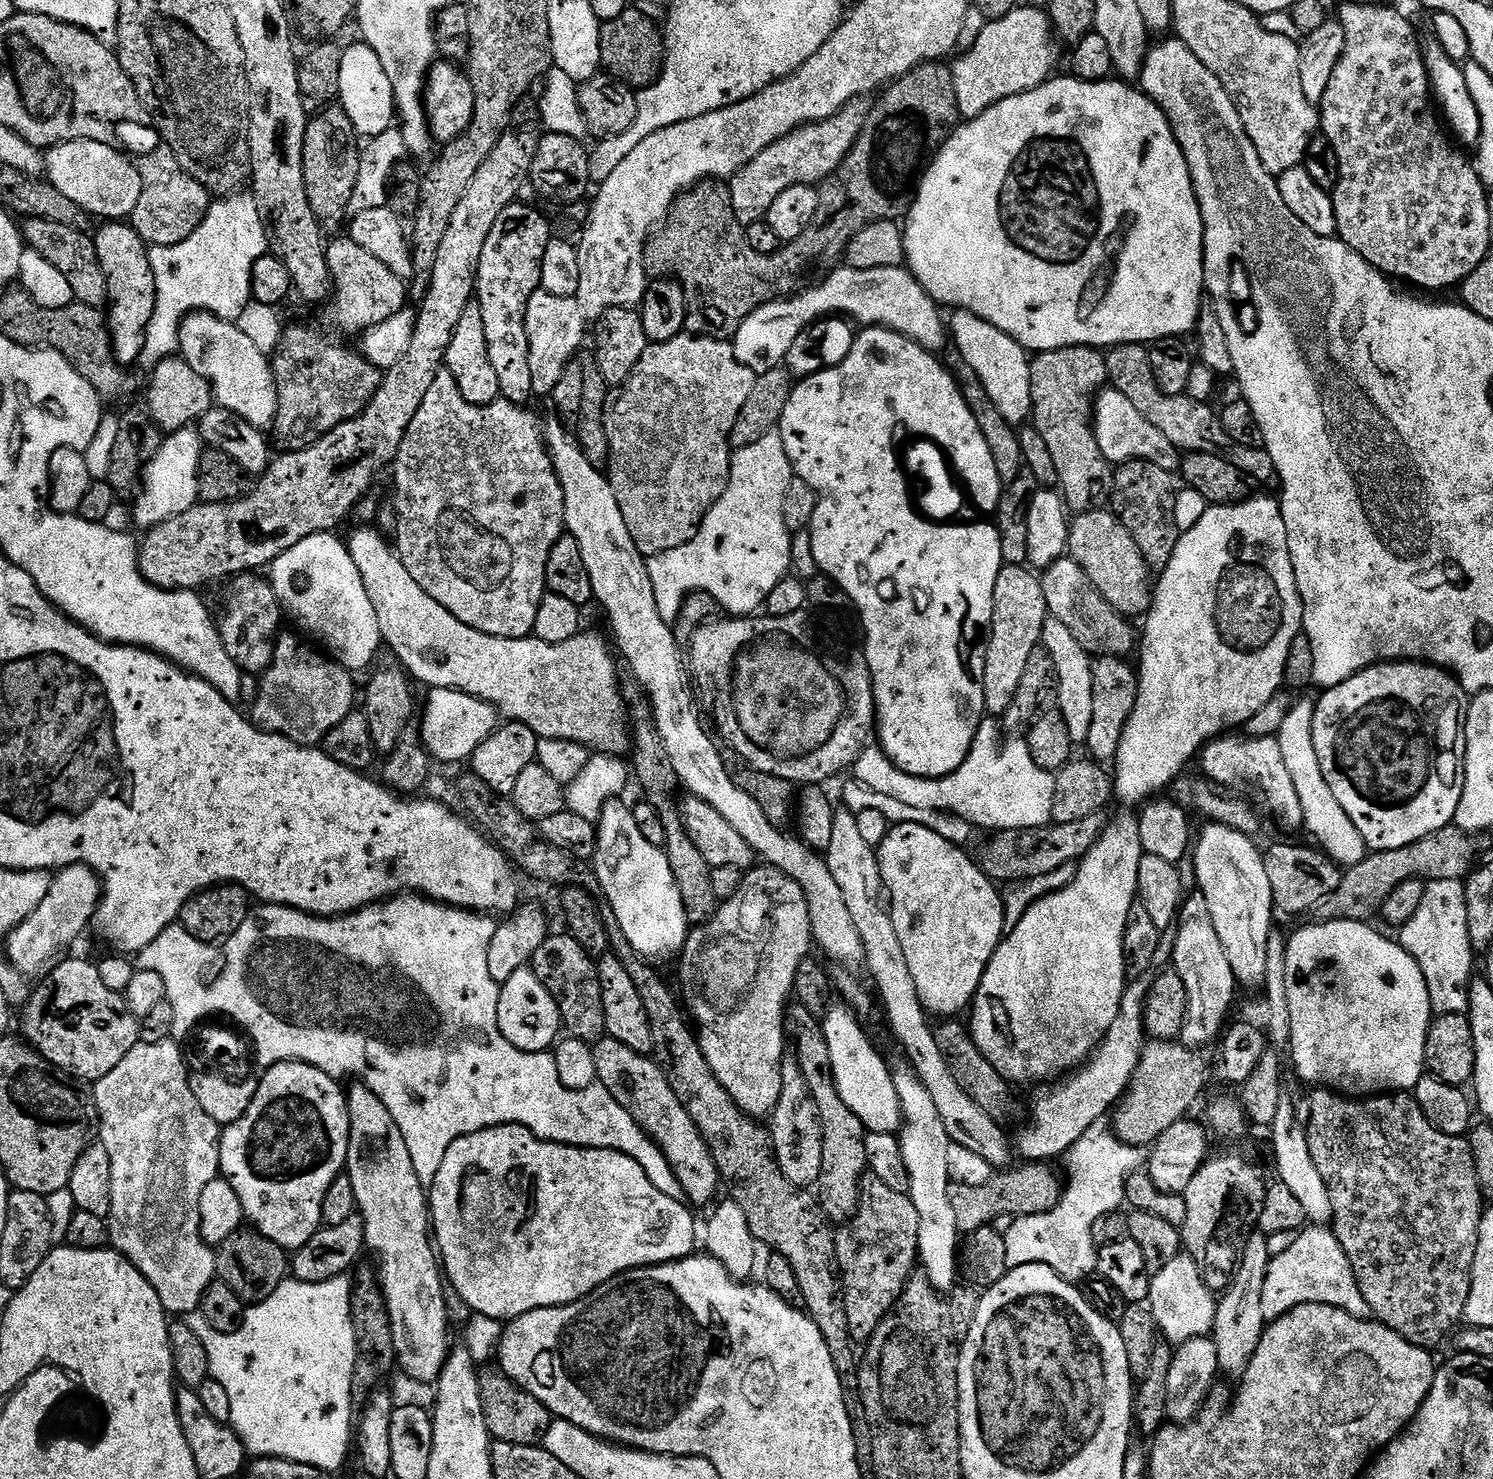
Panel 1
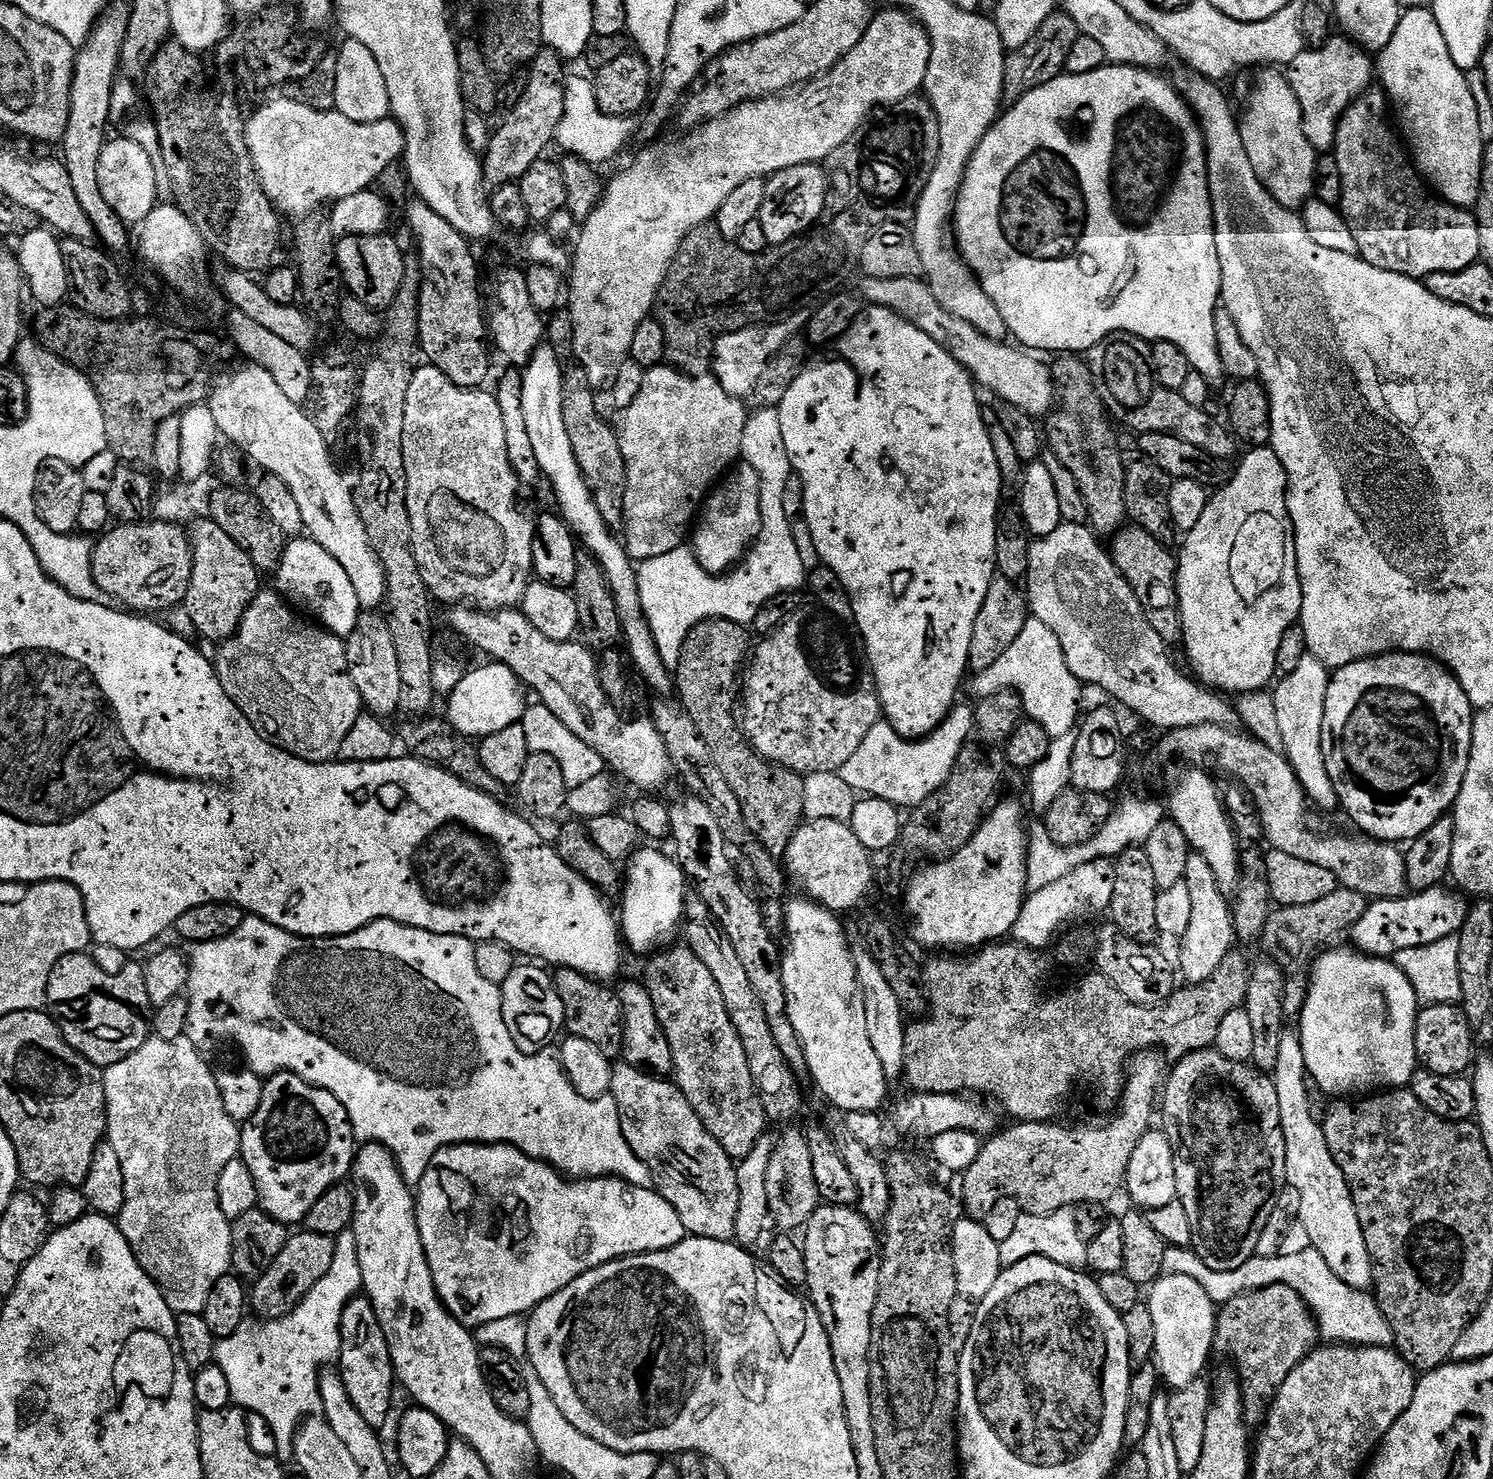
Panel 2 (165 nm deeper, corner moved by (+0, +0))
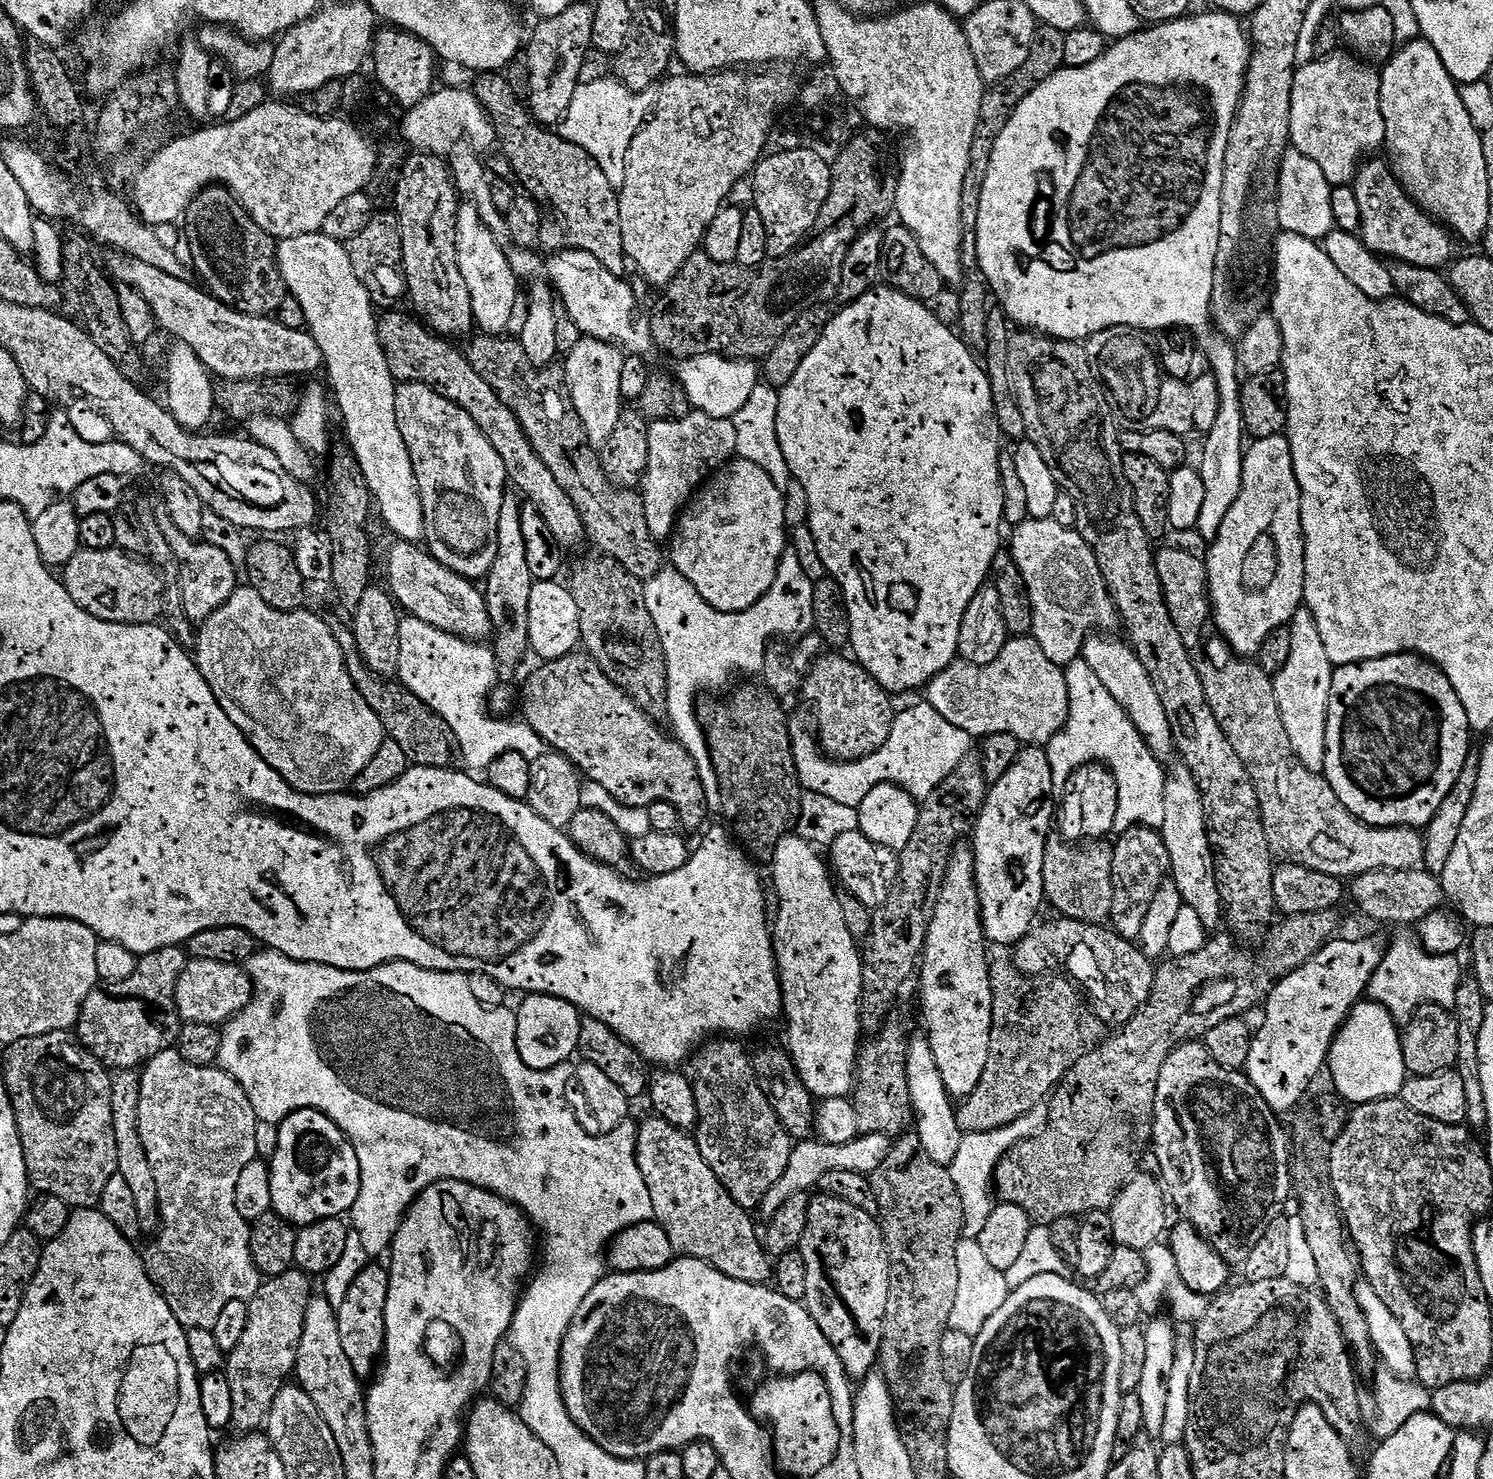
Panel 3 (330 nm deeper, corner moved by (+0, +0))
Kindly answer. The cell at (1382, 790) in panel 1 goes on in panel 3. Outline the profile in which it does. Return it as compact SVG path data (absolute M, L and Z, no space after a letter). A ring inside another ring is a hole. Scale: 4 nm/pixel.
M1415 654L1383 656L1377 660L1364 660L1361 664L1342 664L1333 671L1328 721L1326 722L1326 762L1322 775L1330 782L1334 794L1338 794L1342 806L1346 806L1350 814L1354 814L1371 828L1399 828L1401 826L1417 830L1427 828L1438 806L1442 806L1442 798L1450 794L1450 786L1458 782L1458 774L1462 774L1462 766L1473 747L1472 739L1474 736L1468 726L1466 710L1462 710L1462 702L1454 686L1450 686L1450 678L1446 678L1442 669L1436 667L1431 660L1425 660L1424 657Z

